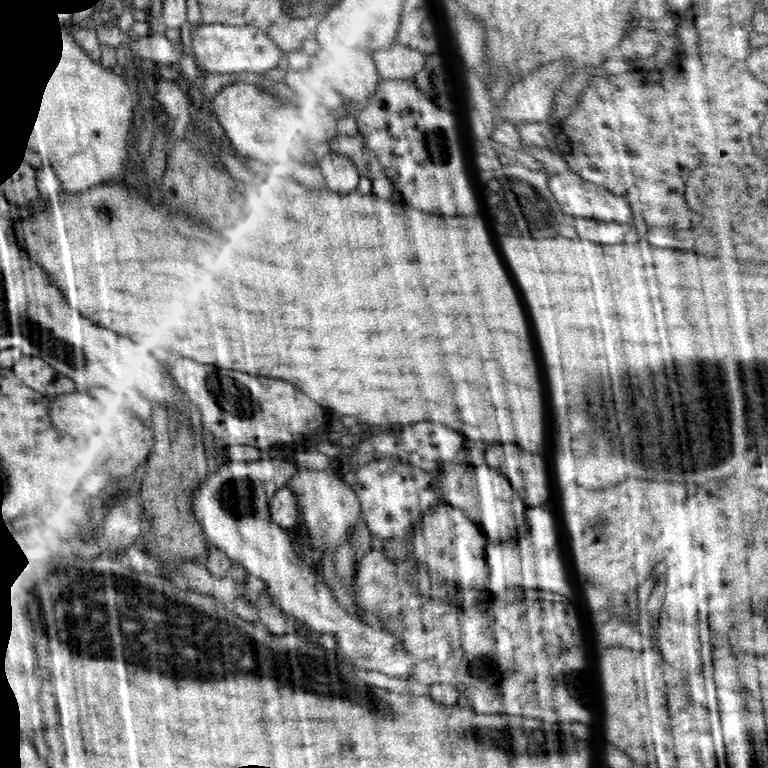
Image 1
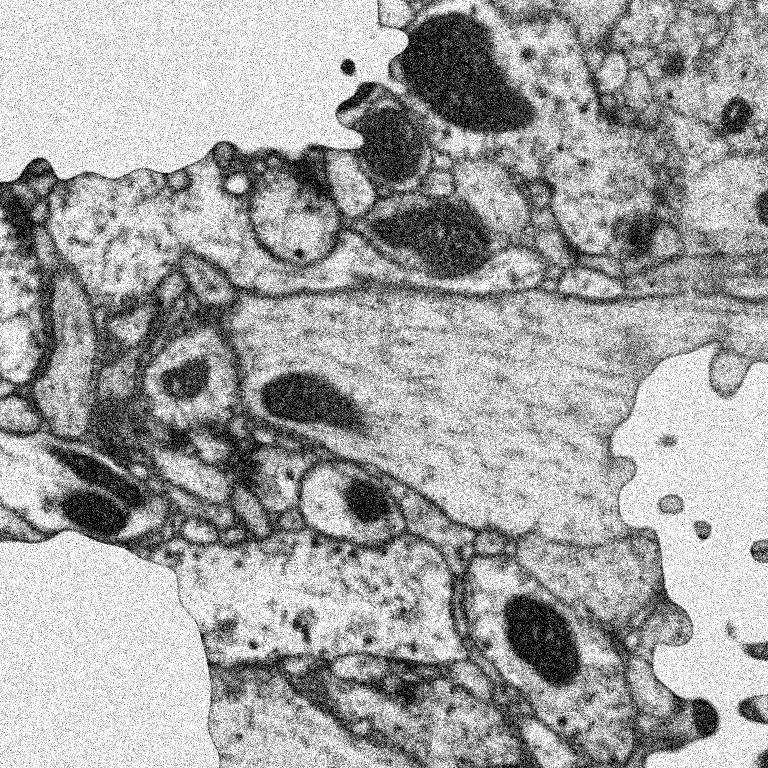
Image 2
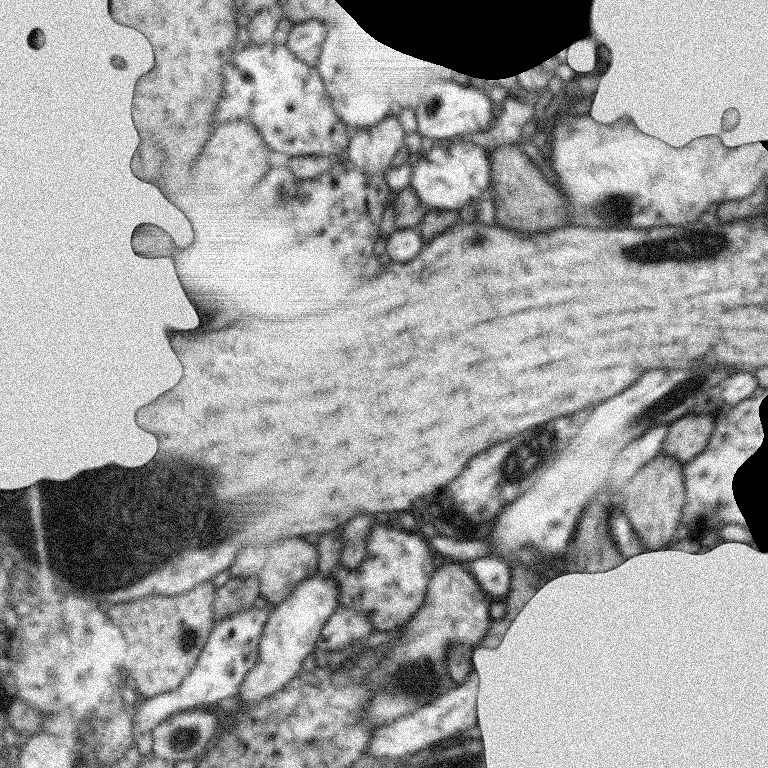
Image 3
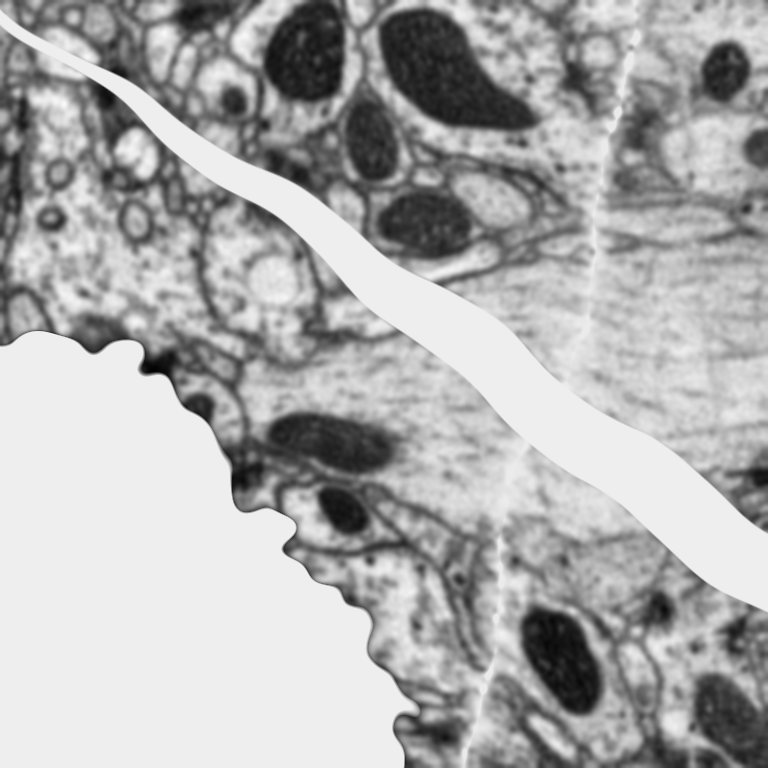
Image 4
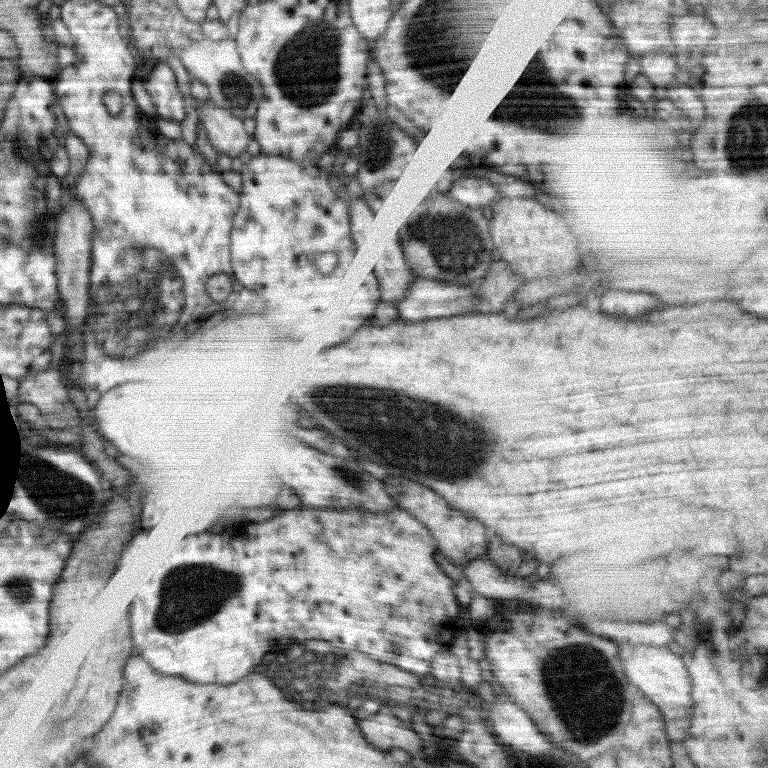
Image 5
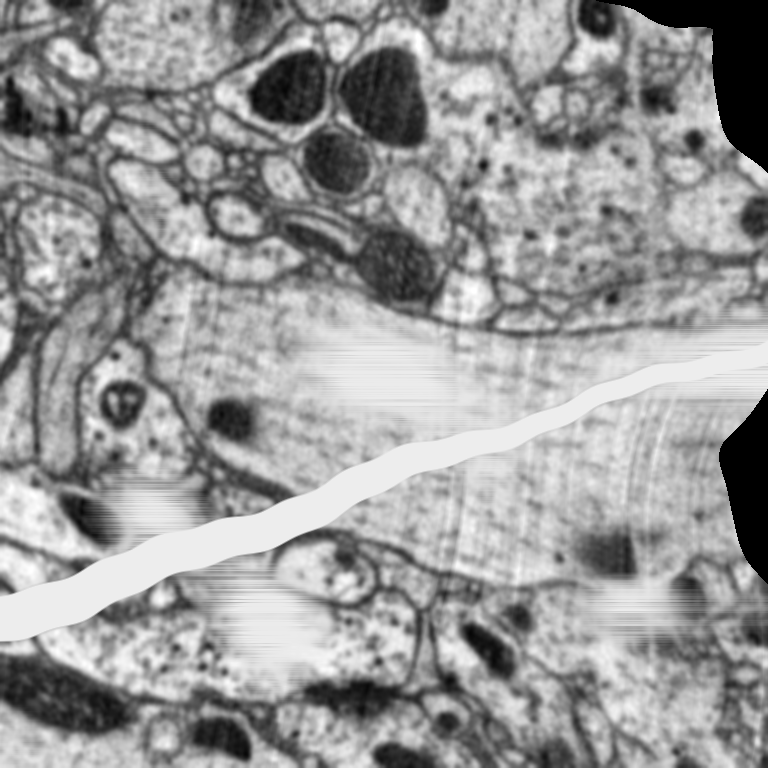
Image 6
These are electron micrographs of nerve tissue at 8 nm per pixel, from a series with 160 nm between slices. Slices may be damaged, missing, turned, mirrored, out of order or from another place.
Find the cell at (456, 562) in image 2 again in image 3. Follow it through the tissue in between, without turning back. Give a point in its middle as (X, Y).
(288, 561)

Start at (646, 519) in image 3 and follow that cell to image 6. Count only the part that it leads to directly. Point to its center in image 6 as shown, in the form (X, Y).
(7, 433)

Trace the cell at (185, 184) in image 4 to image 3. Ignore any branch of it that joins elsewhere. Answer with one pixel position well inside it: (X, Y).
(409, 211)

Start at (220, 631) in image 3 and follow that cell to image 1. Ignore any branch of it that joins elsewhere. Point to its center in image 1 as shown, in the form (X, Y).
(448, 557)

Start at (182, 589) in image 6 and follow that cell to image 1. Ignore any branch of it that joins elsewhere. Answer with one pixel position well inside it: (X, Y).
(527, 658)

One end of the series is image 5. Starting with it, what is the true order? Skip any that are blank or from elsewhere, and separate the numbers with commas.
5, 4, 2, 6, 1, 3

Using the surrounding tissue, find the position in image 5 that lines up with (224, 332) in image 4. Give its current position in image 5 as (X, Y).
(251, 283)

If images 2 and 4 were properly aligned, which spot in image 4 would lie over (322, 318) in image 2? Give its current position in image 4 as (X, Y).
(303, 363)

